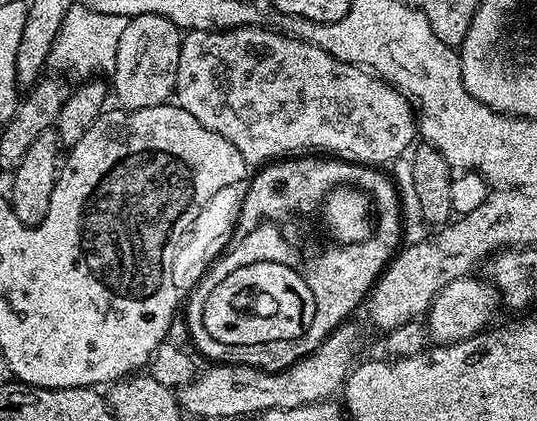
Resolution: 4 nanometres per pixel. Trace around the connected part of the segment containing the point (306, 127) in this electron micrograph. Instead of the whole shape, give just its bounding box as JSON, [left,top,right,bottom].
[175,25,419,165]

